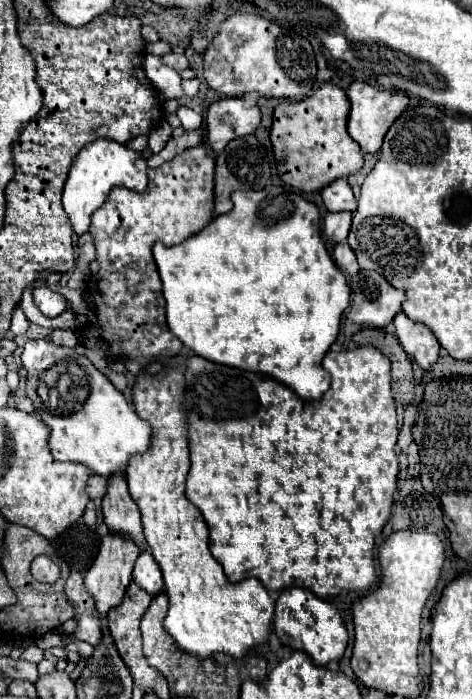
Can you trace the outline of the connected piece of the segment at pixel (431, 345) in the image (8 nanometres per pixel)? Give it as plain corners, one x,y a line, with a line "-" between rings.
404,312
396,314
394,326
396,326
396,336
406,354
410,354
420,368
428,370
438,360
438,350
440,350
440,344
432,334
432,330
420,322
410,320

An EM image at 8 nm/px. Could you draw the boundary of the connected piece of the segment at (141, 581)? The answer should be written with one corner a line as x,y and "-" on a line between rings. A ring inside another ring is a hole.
150,550
140,552
140,556
138,556
136,564
134,564
132,578
140,588
150,592
152,596
160,594
162,588
164,588
164,582
162,582
162,576
160,576
160,566
156,564

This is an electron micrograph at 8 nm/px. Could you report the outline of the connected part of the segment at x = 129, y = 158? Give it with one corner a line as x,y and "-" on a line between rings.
96,138
94,142
86,144
72,162
66,186
64,186
64,194
62,194
62,202
64,202
64,210
72,222
74,232
80,236
84,232
88,232
90,228
90,218
92,214
104,204
108,192
112,186
126,186
130,190
138,190
142,192
148,184
148,176
146,176
146,158
144,154
130,150
110,138

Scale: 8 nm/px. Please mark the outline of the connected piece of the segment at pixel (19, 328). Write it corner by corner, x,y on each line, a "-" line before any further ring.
18,306
16,308
16,312
14,312
14,316
12,316
12,326
10,326
10,330
14,332
14,334
24,334
26,330
28,330
28,318
24,316
24,312
22,312
22,308

